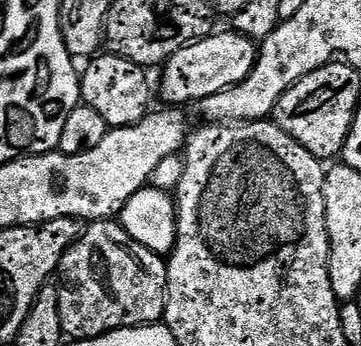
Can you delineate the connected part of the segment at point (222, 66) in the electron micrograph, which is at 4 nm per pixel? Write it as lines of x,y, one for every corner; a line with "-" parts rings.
213,32
207,38
197,38
189,46
183,46
178,52
174,52
174,56
170,56
168,61
163,63
164,75
160,78
158,94
168,101
165,103
198,104
203,98
209,98
226,88
236,86
242,80
246,80
246,76
250,76
256,63
257,43
241,34
227,33

